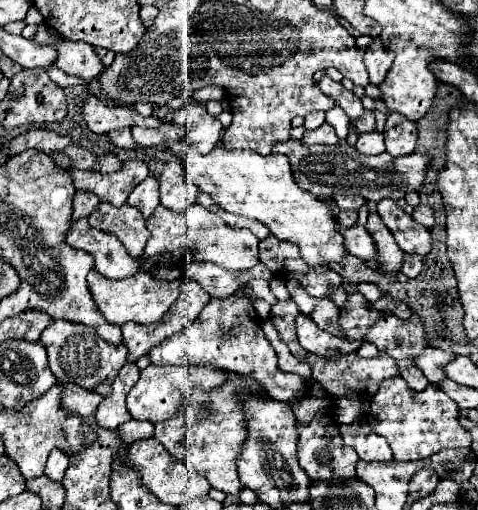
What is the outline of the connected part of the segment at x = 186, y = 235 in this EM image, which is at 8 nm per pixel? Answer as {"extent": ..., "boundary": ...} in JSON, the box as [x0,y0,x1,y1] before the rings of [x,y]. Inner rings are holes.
{"extent":[144,205,258,269],"boundary":[[[158,205],[154,215],[146,221],[146,227],[152,237],[146,243],[144,259],[162,253],[170,261],[170,267],[182,267],[188,261],[210,261],[226,269],[250,269],[258,263],[258,237],[248,229],[218,225],[218,215],[210,213],[202,205],[190,205],[182,213]]]}

